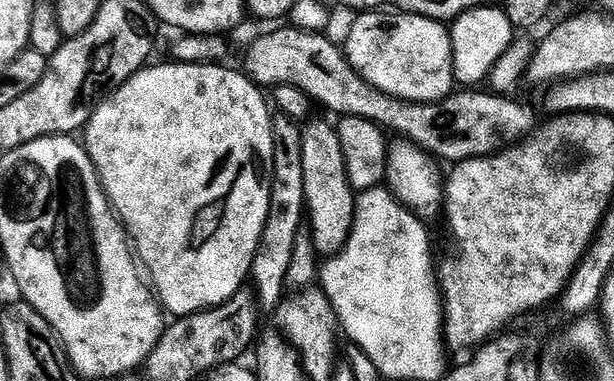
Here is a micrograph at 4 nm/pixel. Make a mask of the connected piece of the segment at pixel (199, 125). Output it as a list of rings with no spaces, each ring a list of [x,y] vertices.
[[[168,61],[168,62],[169,62],[169,63],[161,63],[161,64],[159,64],[159,65],[158,65],[158,67],[153,67],[153,66],[154,66],[154,65],[149,65],[149,66],[146,66],[146,67],[145,67],[145,68],[144,68],[144,69],[142,69],[142,70],[140,70],[140,71],[138,71],[138,72],[137,72],[137,74],[135,74],[135,75],[132,75],[132,76],[131,76],[131,78],[130,78],[130,79],[129,79],[129,80],[128,80],[128,81],[126,81],[126,82],[125,82],[125,83],[124,83],[124,85],[123,85],[123,86],[122,86],[122,87],[120,87],[120,88],[119,88],[119,89],[118,89],[118,91],[114,91],[114,92],[112,92],[112,94],[110,94],[110,95],[109,95],[109,96],[108,96],[108,97],[107,97],[107,98],[105,98],[105,100],[104,100],[104,101],[102,101],[102,103],[100,103],[100,105],[98,105],[98,106],[97,106],[97,110],[96,110],[96,111],[94,111],[94,112],[93,112],[93,116],[91,116],[91,118],[90,118],[90,119],[89,119],[89,121],[88,121],[88,124],[87,124],[87,126],[86,126],[86,127],[85,127],[85,128],[84,128],[84,131],[83,131],[83,136],[84,136],[84,135],[85,135],[85,139],[84,139],[84,138],[83,138],[83,146],[84,146],[84,148],[85,148],[85,150],[86,150],[86,151],[88,151],[88,153],[89,153],[89,159],[90,159],[90,161],[91,161],[91,162],[93,162],[93,168],[95,168],[95,169],[96,169],[96,170],[97,170],[97,176],[98,176],[98,177],[100,177],[100,179],[101,179],[101,188],[103,188],[103,189],[104,189],[104,190],[105,190],[105,195],[106,195],[106,196],[107,196],[107,197],[108,197],[108,198],[109,198],[109,206],[110,206],[110,207],[112,207],[112,208],[113,208],[113,210],[114,210],[114,212],[115,212],[115,214],[116,214],[116,216],[117,216],[117,218],[118,218],[118,219],[120,219],[120,220],[121,220],[121,222],[122,222],[122,224],[123,224],[123,226],[124,226],[124,228],[125,228],[125,230],[126,230],[126,232],[127,232],[127,235],[128,235],[128,238],[129,238],[129,239],[130,239],[130,240],[131,240],[131,243],[132,243],[132,246],[133,246],[133,247],[134,247],[134,248],[135,248],[135,255],[136,255],[136,258],[137,258],[137,259],[138,259],[138,260],[140,260],[140,262],[141,262],[141,263],[142,263],[142,264],[143,264],[143,267],[144,267],[144,270],[145,270],[145,271],[146,271],[146,272],[147,272],[147,275],[148,275],[148,271],[147,271],[147,270],[149,270],[149,275],[150,275],[150,277],[151,277],[151,278],[153,278],[153,283],[152,283],[152,282],[151,282],[151,287],[152,287],[152,290],[153,290],[153,291],[154,291],[154,292],[155,292],[155,295],[156,295],[156,298],[157,298],[157,299],[158,299],[158,300],[159,300],[159,302],[160,302],[160,304],[161,304],[161,306],[162,306],[162,308],[164,308],[164,310],[165,310],[165,311],[166,311],[166,312],[168,312],[168,314],[169,314],[169,311],[170,311],[170,313],[171,313],[171,314],[172,314],[172,315],[171,315],[171,316],[173,316],[173,317],[180,317],[180,316],[186,316],[186,315],[191,315],[191,314],[195,314],[195,313],[196,313],[196,312],[197,312],[197,311],[205,311],[205,310],[207,310],[207,309],[209,309],[209,308],[213,308],[213,307],[219,307],[219,306],[223,306],[223,305],[224,305],[224,303],[225,303],[225,302],[227,302],[227,301],[228,301],[228,300],[229,300],[229,299],[230,299],[230,298],[232,298],[232,296],[233,296],[233,295],[234,295],[234,294],[236,294],[236,292],[237,292],[237,291],[240,291],[240,289],[242,289],[242,287],[243,287],[243,286],[244,286],[244,285],[245,285],[245,284],[246,284],[246,281],[247,281],[247,280],[248,280],[248,279],[249,279],[249,278],[250,278],[250,271],[251,271],[251,269],[252,269],[252,263],[253,263],[253,258],[254,258],[254,257],[255,257],[255,253],[256,253],[256,249],[257,249],[257,246],[258,246],[258,245],[259,245],[259,241],[260,241],[260,235],[261,235],[261,234],[262,234],[262,233],[263,233],[263,229],[264,229],[264,222],[265,222],[265,221],[267,221],[267,219],[268,219],[268,205],[269,205],[269,188],[270,188],[270,186],[271,186],[271,183],[270,183],[270,179],[271,179],[271,164],[272,164],[272,162],[273,162],[273,119],[272,119],[272,118],[271,118],[271,114],[270,114],[270,115],[269,115],[269,107],[268,107],[268,105],[267,105],[267,104],[265,104],[265,95],[266,95],[266,92],[265,92],[265,91],[264,91],[264,90],[262,90],[262,88],[260,88],[260,87],[258,87],[258,86],[257,86],[257,84],[255,84],[255,83],[253,83],[253,82],[251,82],[251,80],[249,80],[249,77],[248,77],[248,75],[246,75],[246,74],[244,74],[244,73],[242,73],[242,72],[241,72],[241,71],[240,71],[240,70],[237,70],[237,71],[238,71],[238,72],[237,72],[237,71],[232,71],[232,69],[231,69],[231,68],[229,68],[229,67],[217,67],[217,66],[221,66],[221,65],[218,65],[218,64],[217,64],[217,63],[216,63],[216,62],[213,62],[213,61],[210,61],[210,62],[208,62],[208,63],[179,63],[179,62],[176,62],[176,61]]]

